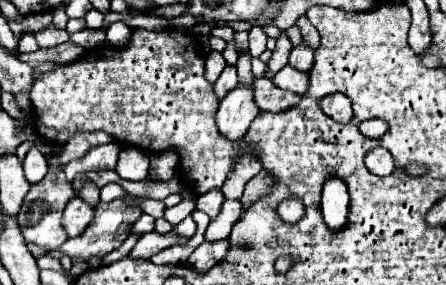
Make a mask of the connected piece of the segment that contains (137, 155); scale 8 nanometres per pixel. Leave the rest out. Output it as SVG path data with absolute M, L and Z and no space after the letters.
M134 146L120 148L116 172L118 174L122 172L120 176L124 180L146 180L148 166L150 166L150 158L148 152L142 152L142 148L134 148Z

